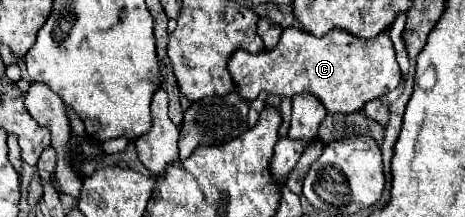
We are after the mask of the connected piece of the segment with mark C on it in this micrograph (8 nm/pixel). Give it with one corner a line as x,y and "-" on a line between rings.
294,26
282,32
274,50
260,54
236,50
228,60
228,72
244,102
256,100
264,90
286,98
312,94
324,104
328,114
352,114
362,110
366,102
394,90
402,78
388,32
370,40
360,40
344,30
332,30
316,38

